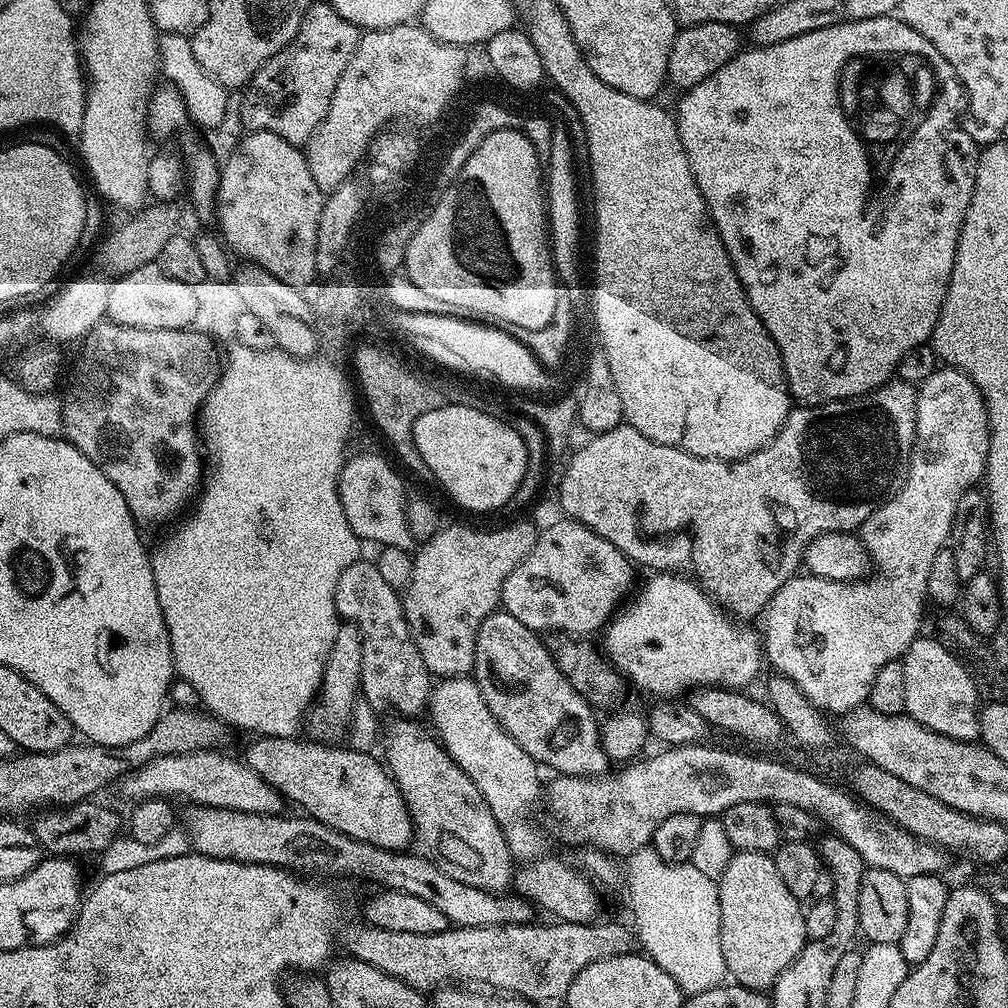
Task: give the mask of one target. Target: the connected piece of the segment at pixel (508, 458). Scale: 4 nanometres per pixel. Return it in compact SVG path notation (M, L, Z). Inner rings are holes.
M446 405L442 409L423 414L413 424L414 445L421 454L419 463L432 471L432 476L448 491L448 496L456 504L469 508L472 512L492 512L503 504L513 503L520 485L525 483L529 475L528 451L522 438L507 419L492 417L482 410L471 409L470 406Z

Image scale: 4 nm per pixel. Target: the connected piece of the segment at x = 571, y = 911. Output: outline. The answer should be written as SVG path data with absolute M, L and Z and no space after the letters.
M545 854L521 863L514 872L514 888L537 909L545 908L549 917L565 924L590 924L600 912L600 896L597 885L579 867L567 864L556 856Z

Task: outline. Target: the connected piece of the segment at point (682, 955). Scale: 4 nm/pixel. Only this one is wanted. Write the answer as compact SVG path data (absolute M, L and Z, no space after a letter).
M652 847L634 850L626 858L626 880L628 876L628 904L632 907L632 920L639 947L643 955L654 961L686 994L705 992L723 985L726 969L722 958L722 938L720 937L720 890L717 881L706 878L699 870L694 870L691 862L671 864L666 862Z

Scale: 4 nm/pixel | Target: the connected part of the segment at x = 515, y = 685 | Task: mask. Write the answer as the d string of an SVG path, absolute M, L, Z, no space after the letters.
M497 610L491 612L478 626L478 638L476 639L476 667L474 679L482 690L482 698L486 698L486 706L490 706L490 714L498 718L498 722L530 754L537 765L549 764L553 773L561 776L602 776L609 771L610 761L604 744L600 740L601 725L596 724L597 713L593 705L585 700L574 686L570 686L568 679L562 674L562 670L556 665L556 657L543 644L541 637L530 631L518 618L514 618L509 612Z

